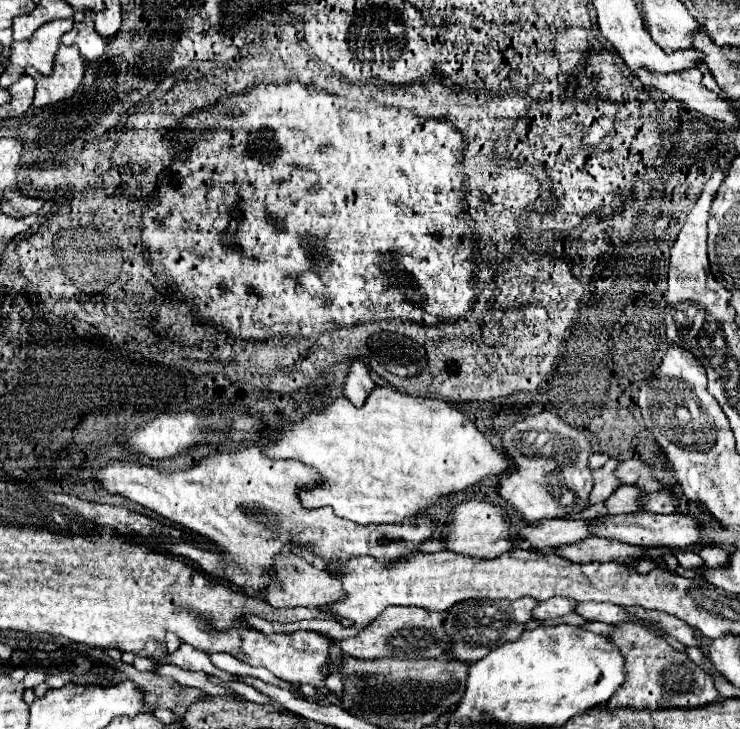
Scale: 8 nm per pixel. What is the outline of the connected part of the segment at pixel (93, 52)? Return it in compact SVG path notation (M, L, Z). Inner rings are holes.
M87 12L85 20L81 24L75 24L73 30L63 36L63 44L77 44L85 62L95 62L105 52L105 42L101 40L101 36L97 36L97 32L93 28L91 12Z

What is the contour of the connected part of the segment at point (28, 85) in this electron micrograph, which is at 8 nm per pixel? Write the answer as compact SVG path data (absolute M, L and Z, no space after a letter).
M25 74L19 82L9 86L9 94L11 94L11 102L5 104L5 108L9 108L13 112L13 118L23 116L29 110L29 106L33 104L35 80Z

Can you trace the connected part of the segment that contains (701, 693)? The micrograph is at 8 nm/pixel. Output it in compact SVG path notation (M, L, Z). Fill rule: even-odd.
M617 624L607 638L621 650L625 660L625 684L601 706L605 710L657 710L657 708L699 708L717 700L717 690L707 672L687 658L685 652L673 650L661 636L639 624Z

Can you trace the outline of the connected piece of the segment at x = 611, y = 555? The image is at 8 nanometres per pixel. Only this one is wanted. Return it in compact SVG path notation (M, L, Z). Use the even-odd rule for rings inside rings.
M591 536L589 540L581 540L577 544L565 544L565 548L555 548L553 552L557 552L559 556L565 556L565 560L573 560L575 564L609 562L609 560L623 564L623 562L641 558L641 552L637 546L623 544L611 538L599 538L599 536Z

